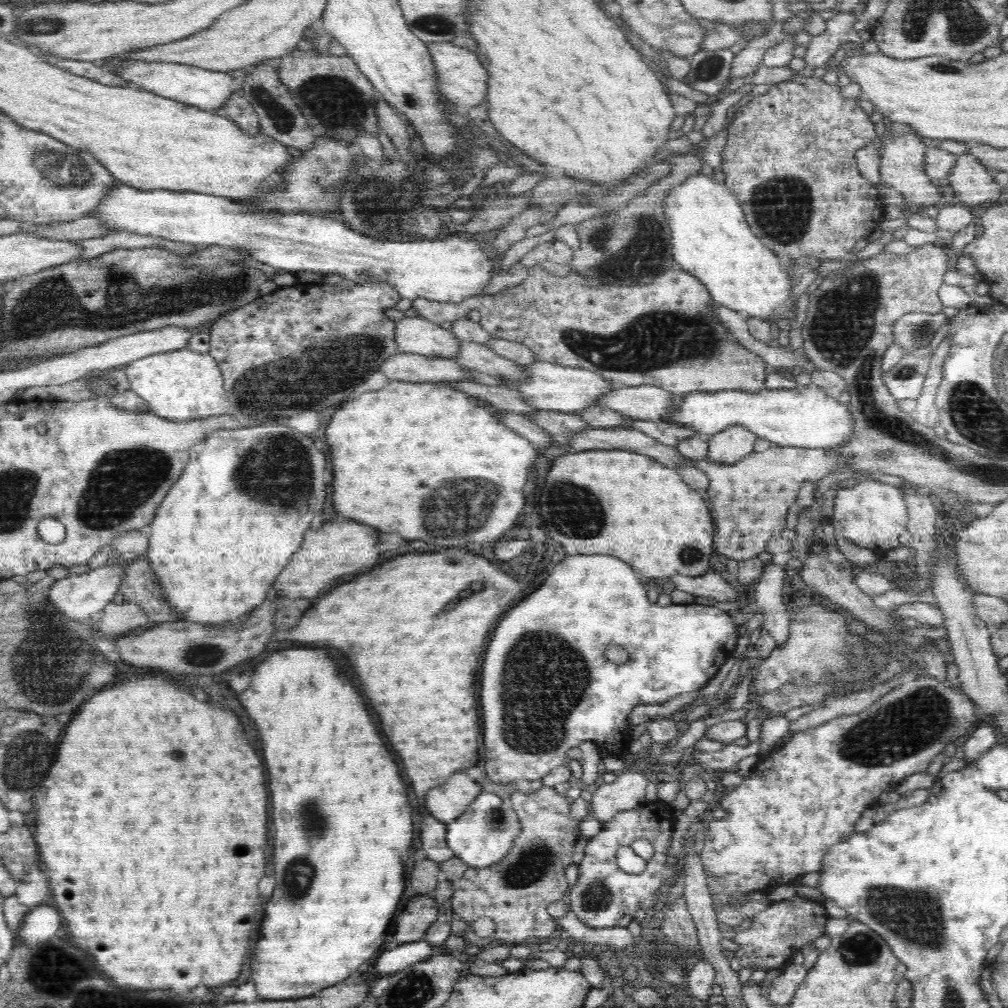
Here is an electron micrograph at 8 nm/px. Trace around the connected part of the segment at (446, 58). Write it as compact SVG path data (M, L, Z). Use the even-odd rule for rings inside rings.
M426 42L426 44L436 65L440 93L444 93L448 99L463 109L478 106L480 102L487 100L488 70L480 63L480 58L475 52L458 48L451 42Z

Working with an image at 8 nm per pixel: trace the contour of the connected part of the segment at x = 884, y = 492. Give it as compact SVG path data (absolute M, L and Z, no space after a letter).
M858 479L852 488L840 488L834 497L834 513L829 519L835 534L860 548L869 548L878 553L900 547L899 538L907 530L909 520L903 492L900 487L873 481Z

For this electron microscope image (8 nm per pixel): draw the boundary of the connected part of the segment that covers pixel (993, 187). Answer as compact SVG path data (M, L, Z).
M970 154L957 156L956 166L947 178L954 192L953 200L964 205L991 204L1007 198L1007 189L994 180L994 170Z

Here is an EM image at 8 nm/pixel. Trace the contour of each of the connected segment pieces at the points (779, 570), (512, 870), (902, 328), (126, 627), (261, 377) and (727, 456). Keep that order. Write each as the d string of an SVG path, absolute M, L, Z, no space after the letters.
M773 561L764 564L762 574L757 579L754 591L754 605L756 611L763 613L763 627L775 640L778 648L786 644L789 637L789 626L792 615L786 611L783 600L783 567Z
M542 787L536 792L515 792L511 796L510 804L520 817L522 832L516 838L514 846L503 860L489 868L468 867L460 880L453 882L454 892L446 910L453 918L464 920L467 928L472 928L472 922L477 918L491 918L494 921L498 937L494 937L498 944L521 945L526 938L552 937L560 934L557 921L548 914L548 905L567 897L570 886L566 882L566 868L572 863L574 844L580 836L578 826L581 820L570 817L571 800L562 797L554 787Z
M942 311L937 313L908 312L893 325L893 336L896 340L892 344L899 344L904 354L929 345L934 334L948 322Z
M113 601L108 603L102 610L103 616L97 622L101 633L106 636L116 633L128 632L132 628L148 626L152 622L150 615L138 605L124 601L122 604L116 604Z
M342 280L339 284L322 283L320 286L298 282L293 287L278 288L272 293L260 296L254 302L242 308L227 312L226 315L217 319L210 328L209 352L214 357L214 360L218 362L220 370L222 370L223 388L230 404L235 410L245 415L256 414L261 416L264 422L268 422L268 420L284 420L305 410L322 411L325 408L340 407L349 400L348 398L355 398L354 396L358 396L358 394L352 394L351 389L358 386L368 374L379 370L380 366L387 362L390 356L398 353L398 345L394 342L394 326L396 326L396 322L390 320L384 312L388 308L396 308L396 304L400 299L400 293L396 291L395 286L384 281L355 284L352 280Z
M729 426L708 437L708 461L724 465L741 461L748 453L754 452L758 437L746 426Z

